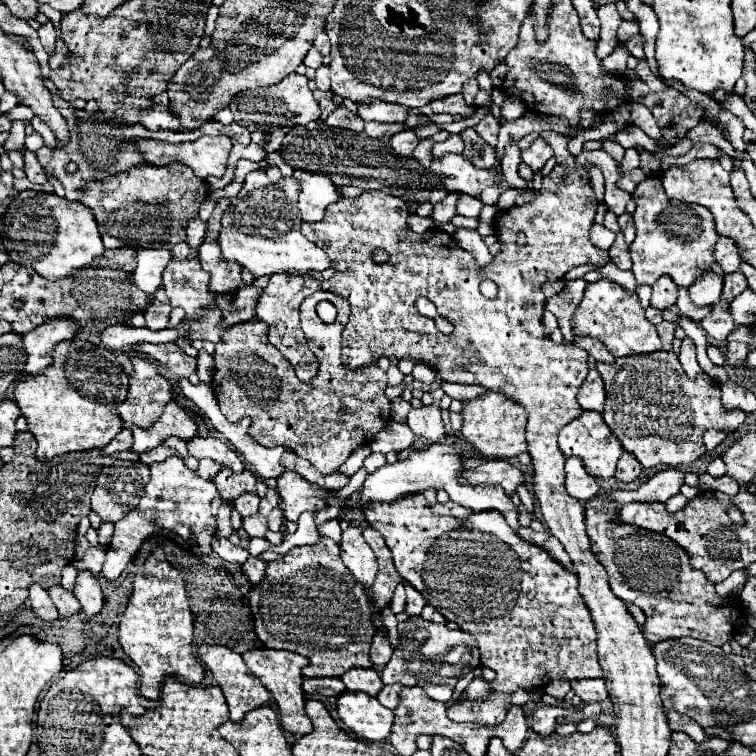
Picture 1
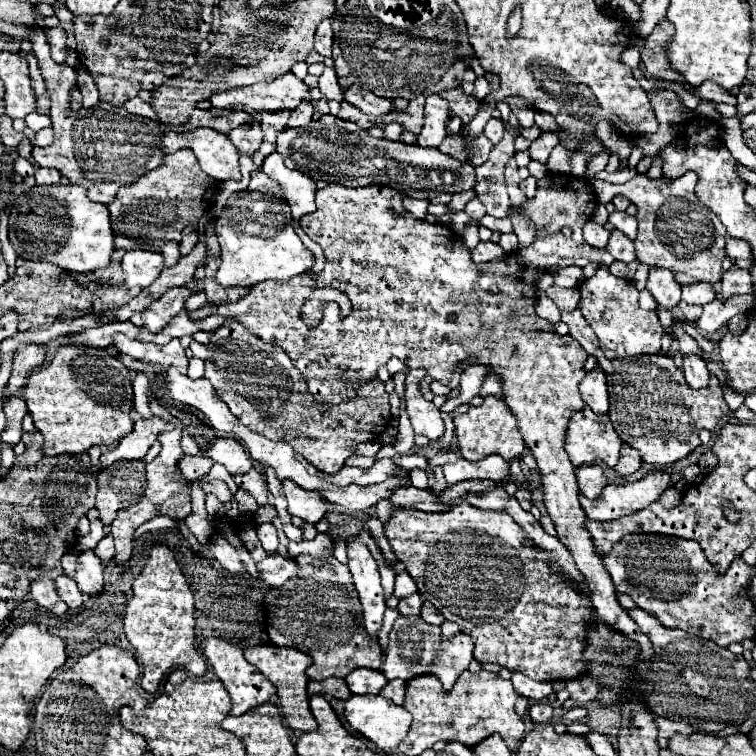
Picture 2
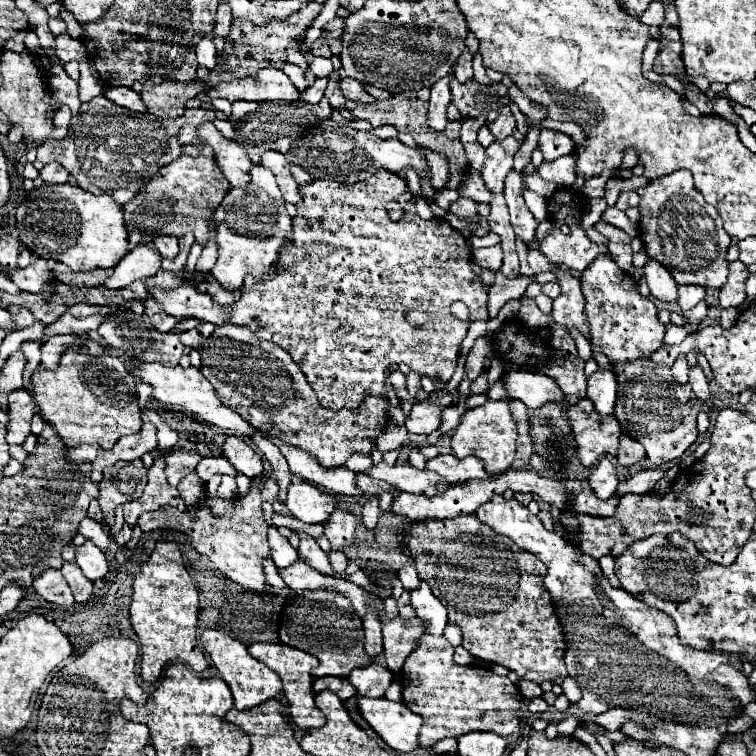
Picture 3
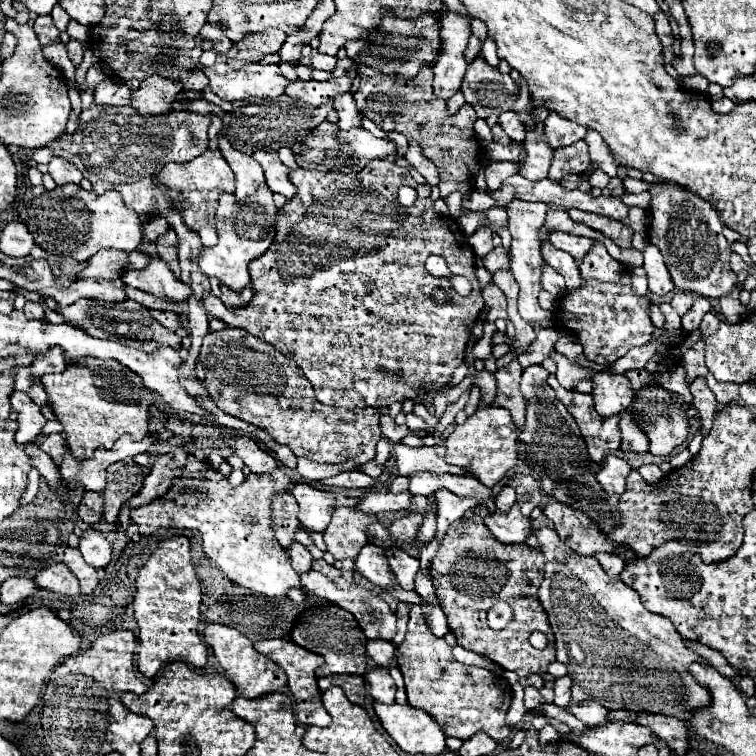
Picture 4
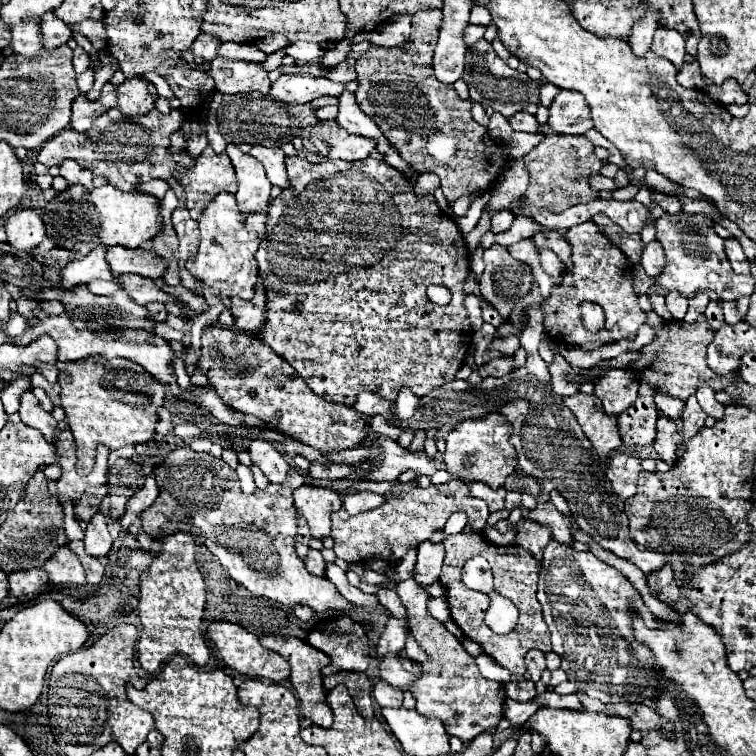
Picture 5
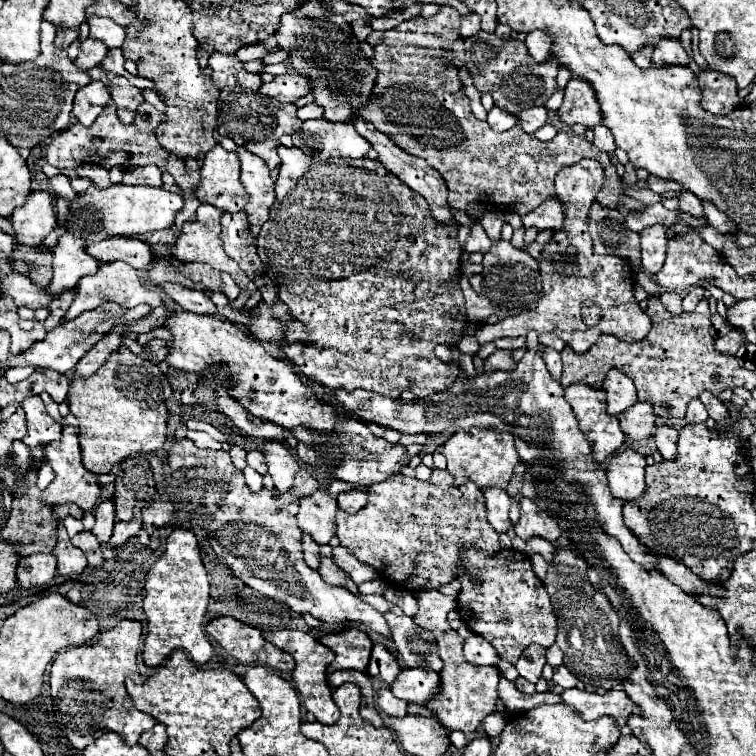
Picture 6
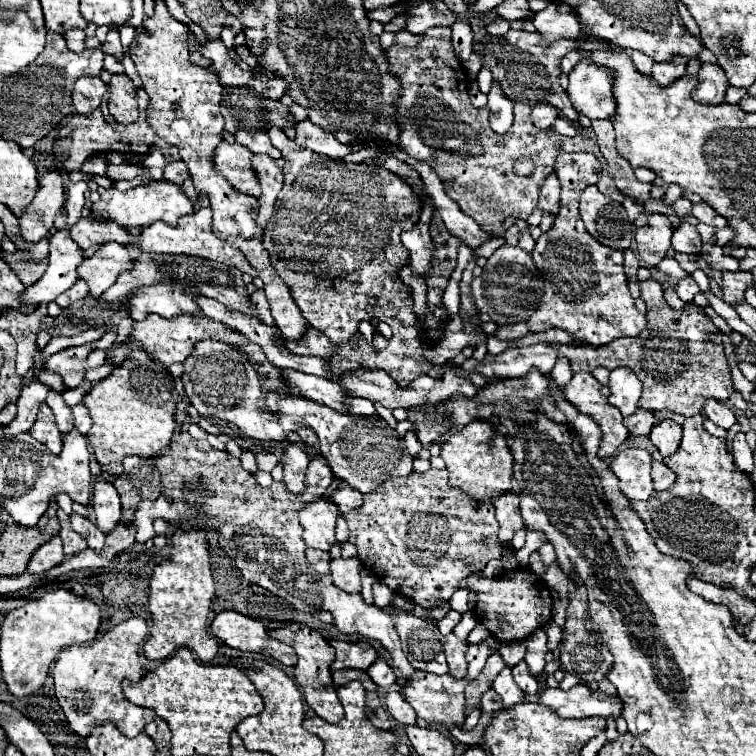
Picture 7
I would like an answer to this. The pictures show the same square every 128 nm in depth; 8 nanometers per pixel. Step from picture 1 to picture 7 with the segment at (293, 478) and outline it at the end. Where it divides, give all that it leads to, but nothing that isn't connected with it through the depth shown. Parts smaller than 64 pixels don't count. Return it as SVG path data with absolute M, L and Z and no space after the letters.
M318 498L306 504L298 514L298 520L304 528L304 542L312 548L328 552L330 546L336 544L334 530L338 514L340 512L330 498Z

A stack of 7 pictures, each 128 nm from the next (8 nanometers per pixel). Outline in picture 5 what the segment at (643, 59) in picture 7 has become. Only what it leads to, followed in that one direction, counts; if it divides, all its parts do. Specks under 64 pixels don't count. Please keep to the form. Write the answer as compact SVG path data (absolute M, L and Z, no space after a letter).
M646 8L646 18L640 18L632 26L632 34L628 42L638 56L644 56L650 50L650 42L652 42L654 30L658 28L658 20L660 20L660 14L654 8Z

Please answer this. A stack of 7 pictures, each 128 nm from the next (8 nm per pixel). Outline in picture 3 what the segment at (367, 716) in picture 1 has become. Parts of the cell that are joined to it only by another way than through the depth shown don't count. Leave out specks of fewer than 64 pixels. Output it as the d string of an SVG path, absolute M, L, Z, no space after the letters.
M358 698L358 712L368 722L368 726L396 752L412 752L418 748L416 734L420 732L420 716L414 714L408 706L402 702L390 702L386 698Z

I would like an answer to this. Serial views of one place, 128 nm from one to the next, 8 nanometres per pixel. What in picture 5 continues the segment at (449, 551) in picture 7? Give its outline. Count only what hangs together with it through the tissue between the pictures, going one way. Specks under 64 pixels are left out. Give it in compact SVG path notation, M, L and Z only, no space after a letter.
M452 480L440 486L428 486L418 488L412 486L408 492L402 492L396 496L386 496L386 502L372 510L362 512L356 516L350 516L344 508L332 514L332 532L330 538L334 540L334 554L346 562L364 562L372 558L382 558L388 564L398 562L412 546L418 546L420 542L428 540L436 530L442 530L448 516L452 512L466 512L468 524L476 528L476 532L482 532L488 520L488 506L480 498L468 496L468 486L460 480Z

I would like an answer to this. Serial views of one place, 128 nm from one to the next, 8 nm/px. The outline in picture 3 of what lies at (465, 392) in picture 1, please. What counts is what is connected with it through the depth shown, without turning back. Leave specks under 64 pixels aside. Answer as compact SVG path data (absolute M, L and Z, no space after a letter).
M506 370L504 388L510 400L524 402L530 410L544 404L544 400L560 400L560 390L538 372L526 370Z

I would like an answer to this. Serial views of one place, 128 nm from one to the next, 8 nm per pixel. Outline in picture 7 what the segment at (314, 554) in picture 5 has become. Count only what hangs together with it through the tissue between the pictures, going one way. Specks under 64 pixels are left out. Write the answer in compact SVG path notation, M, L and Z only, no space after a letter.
M334 558L330 560L330 578L344 592L360 592L360 570L358 558Z

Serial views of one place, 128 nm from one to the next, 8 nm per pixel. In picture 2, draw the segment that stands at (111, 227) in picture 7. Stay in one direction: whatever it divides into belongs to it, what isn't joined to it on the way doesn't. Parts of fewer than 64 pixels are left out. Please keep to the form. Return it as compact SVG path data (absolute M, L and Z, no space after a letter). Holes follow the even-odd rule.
M572 174L540 180L536 198L526 200L522 206L522 214L536 224L532 246L488 264L472 262L462 236L452 228L422 222L406 212L400 192L392 188L346 188L330 184L318 190L316 204L318 210L304 216L300 226L324 250L326 268L320 274L300 274L290 280L264 280L252 286L250 292L234 304L204 306L192 310L190 316L204 318L208 314L222 314L226 318L236 318L264 342L280 346L300 370L312 396L320 402L336 404L340 400L352 400L356 388L377 377L378 368L392 356L408 368L428 370L430 378L440 384L449 384L452 372L460 364L486 366L488 374L500 378L504 402L516 414L522 438L536 458L542 474L540 482L546 512L556 526L558 540L570 550L588 584L588 594L600 622L624 636L624 650L634 644L638 646L632 668L638 668L638 662L648 662L652 658L652 644L618 604L602 556L596 552L592 536L586 530L588 518L578 502L574 466L564 452L568 420L574 412L584 408L578 384L586 374L584 362L588 354L570 336L558 336L552 322L542 320L534 312L538 280L552 266L564 268L574 264L584 268L590 262L606 266L614 262L612 254L600 248L594 248L592 258L592 246L582 238L582 228L596 210L596 194L590 182ZM564 228L570 228L572 234L566 236L562 232ZM398 260L400 264L404 260L404 272L400 272L400 276L398 270L394 270L398 266L392 266L398 264ZM342 264L360 266L342 268ZM490 284L500 286L502 292L496 296L488 294L486 290ZM322 286L336 286L348 294L354 306L352 314L340 320L338 326L320 324L318 328L306 328L300 309L305 299Z

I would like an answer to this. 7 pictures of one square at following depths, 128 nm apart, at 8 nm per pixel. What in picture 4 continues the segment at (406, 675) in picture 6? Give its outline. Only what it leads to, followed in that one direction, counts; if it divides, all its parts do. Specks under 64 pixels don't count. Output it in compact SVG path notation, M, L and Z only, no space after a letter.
M374 638L374 640L368 640L366 644L366 650L370 654L370 658L376 662L376 666L390 666L394 662L394 654L396 654L396 648L392 642L388 640L382 640L382 638Z

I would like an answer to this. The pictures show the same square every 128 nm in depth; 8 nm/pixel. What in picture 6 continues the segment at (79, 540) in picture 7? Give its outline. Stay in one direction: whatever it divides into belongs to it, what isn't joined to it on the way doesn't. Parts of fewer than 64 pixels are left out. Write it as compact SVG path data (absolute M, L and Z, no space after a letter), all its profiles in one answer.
M62 524L58 528L58 542L54 546L54 556L58 560L56 568L58 568L60 576L74 576L74 574L82 574L86 570L84 554L72 546Z

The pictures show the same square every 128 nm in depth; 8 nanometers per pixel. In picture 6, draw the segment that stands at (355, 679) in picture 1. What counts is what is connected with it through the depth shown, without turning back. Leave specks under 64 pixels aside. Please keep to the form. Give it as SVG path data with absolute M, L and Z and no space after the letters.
M390 688L378 690L378 706L390 716L404 716L406 714L406 702L396 698Z

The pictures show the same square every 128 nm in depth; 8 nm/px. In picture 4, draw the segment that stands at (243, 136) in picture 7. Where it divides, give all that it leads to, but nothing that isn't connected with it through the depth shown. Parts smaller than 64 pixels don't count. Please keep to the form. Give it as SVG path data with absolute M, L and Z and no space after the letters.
M256 150L252 154L252 158L262 166L264 174L266 174L266 184L270 186L272 192L282 194L286 198L292 198L296 194L296 186L290 182L288 174L290 170L280 162L278 152L266 152L266 150Z

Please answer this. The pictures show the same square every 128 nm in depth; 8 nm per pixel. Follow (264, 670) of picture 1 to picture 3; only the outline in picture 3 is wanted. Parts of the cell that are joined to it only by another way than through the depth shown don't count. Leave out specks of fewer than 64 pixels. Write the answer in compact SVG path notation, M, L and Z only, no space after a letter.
M256 642L252 646L248 646L250 650L250 656L256 658L258 662L262 664L268 664L268 668L272 668L282 684L284 684L284 696L288 700L288 708L290 708L290 718L292 722L302 728L302 730L308 730L308 728L322 728L324 726L324 716L318 708L314 708L314 694L312 694L312 674L310 670L318 666L318 660L316 656L310 656L298 648L292 648L292 646L286 646L286 644L266 644L266 642Z

